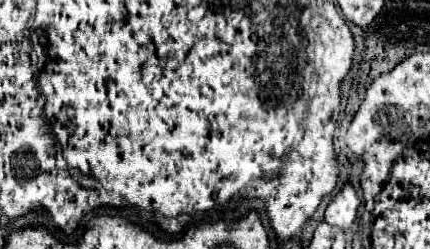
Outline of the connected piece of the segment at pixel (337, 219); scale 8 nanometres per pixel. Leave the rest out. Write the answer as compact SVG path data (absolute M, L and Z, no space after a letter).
M346 183L332 197L332 203L326 207L324 221L330 225L338 225L338 227L350 227L356 219L358 205L360 205L360 199L356 197L356 191L350 187L350 183Z

